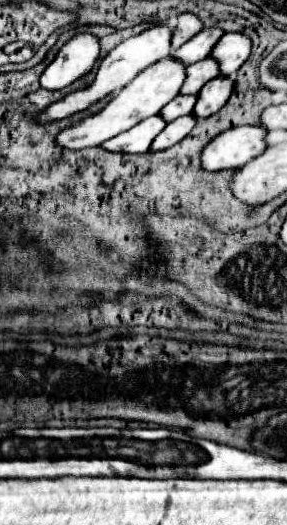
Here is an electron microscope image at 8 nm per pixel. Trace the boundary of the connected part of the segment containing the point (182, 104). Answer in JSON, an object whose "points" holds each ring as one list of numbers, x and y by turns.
{"points":[[179,94,167,106,163,106,161,116,165,118,165,122,171,122,171,120,175,120,179,116,191,114,193,108,195,108,195,100,197,100,197,96,183,96,183,94]]}

